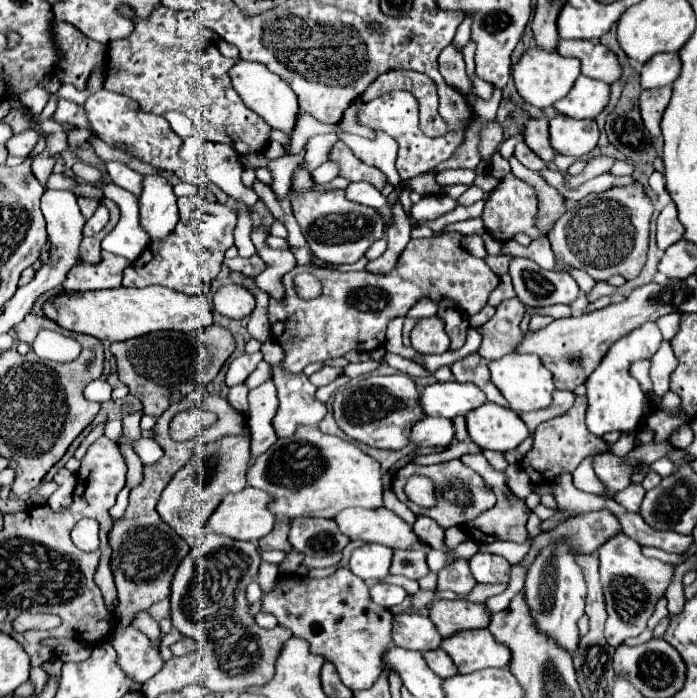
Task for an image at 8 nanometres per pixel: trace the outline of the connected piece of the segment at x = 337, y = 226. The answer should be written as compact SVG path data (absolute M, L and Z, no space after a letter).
M299 168L293 176L295 198L291 198L293 216L297 218L301 232L313 252L313 256L327 264L341 264L341 262L357 262L365 250L379 238L383 238L383 222L379 222L379 214L375 208L349 202L343 190L329 190L329 192L313 192L315 186L311 174Z

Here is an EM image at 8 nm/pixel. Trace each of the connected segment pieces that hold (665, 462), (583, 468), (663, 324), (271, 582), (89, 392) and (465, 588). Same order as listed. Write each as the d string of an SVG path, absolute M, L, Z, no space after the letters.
M662 457L651 464L650 467L661 477L667 477L674 472L674 464L667 457Z
M593 456L587 458L587 460L583 460L583 462L575 468L575 472L573 472L573 484L575 484L575 488L579 488L579 490L583 490L583 492L605 494L605 486L603 486L603 482L599 482L599 478L595 476L593 466L591 466L591 460L593 460Z
M667 314L657 320L657 326L661 328L661 334L667 342L671 342L671 338L679 332L679 322L681 322L681 314Z
M261 562L261 568L259 568L259 584L261 584L261 590L265 592L271 592L275 588L275 578L279 576L279 568L275 564L267 564L267 562Z
M89 382L83 390L85 398L111 398L111 386L107 382Z
M455 560L451 566L443 568L437 576L439 576L437 590L451 590L457 594L467 594L477 584L475 578L471 578L467 560Z

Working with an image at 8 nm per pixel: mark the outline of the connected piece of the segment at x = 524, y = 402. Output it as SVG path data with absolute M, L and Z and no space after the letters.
M507 354L499 360L489 362L491 370L491 380L499 388L499 392L505 396L509 402L509 408L517 414L521 412L531 412L531 410L541 410L551 404L551 394L555 390L553 376L535 354Z

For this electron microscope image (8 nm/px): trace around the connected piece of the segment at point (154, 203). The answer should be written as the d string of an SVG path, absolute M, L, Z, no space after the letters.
M151 174L151 176L145 176L143 180L143 194L139 198L139 224L141 228L147 232L149 236L149 242L159 242L163 238L167 238L175 224L179 222L179 212L177 212L177 196L173 194L173 186L159 174Z

